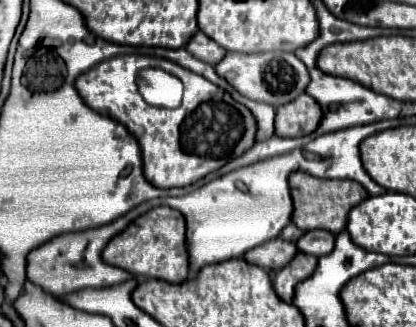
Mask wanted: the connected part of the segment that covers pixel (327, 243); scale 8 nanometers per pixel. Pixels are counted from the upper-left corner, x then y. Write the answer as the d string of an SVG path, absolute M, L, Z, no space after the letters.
M315 229L315 231L305 231L299 239L297 239L297 249L315 257L327 255L333 251L335 247L335 235L331 235L331 231L325 229Z

